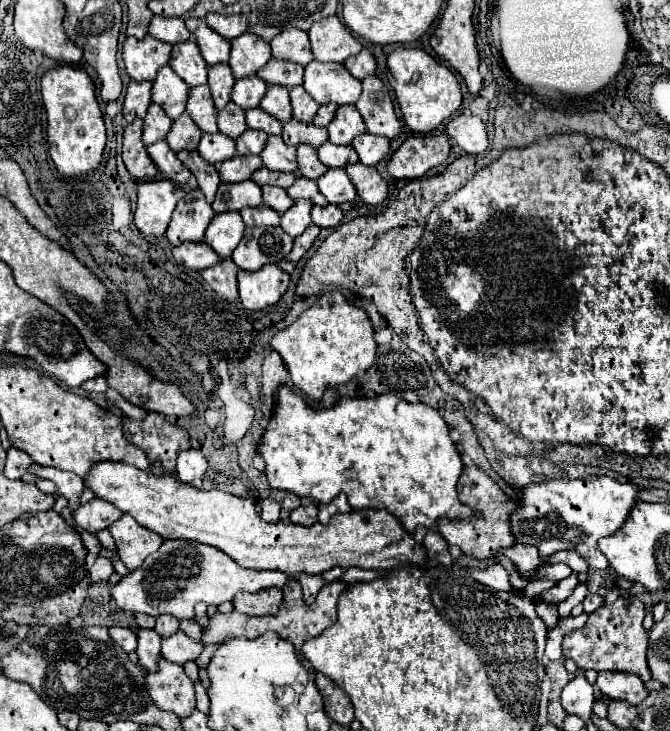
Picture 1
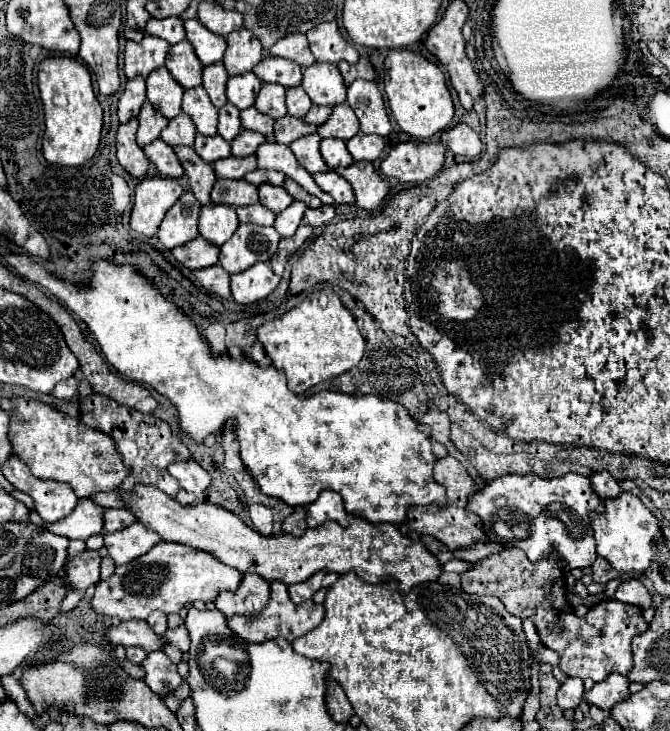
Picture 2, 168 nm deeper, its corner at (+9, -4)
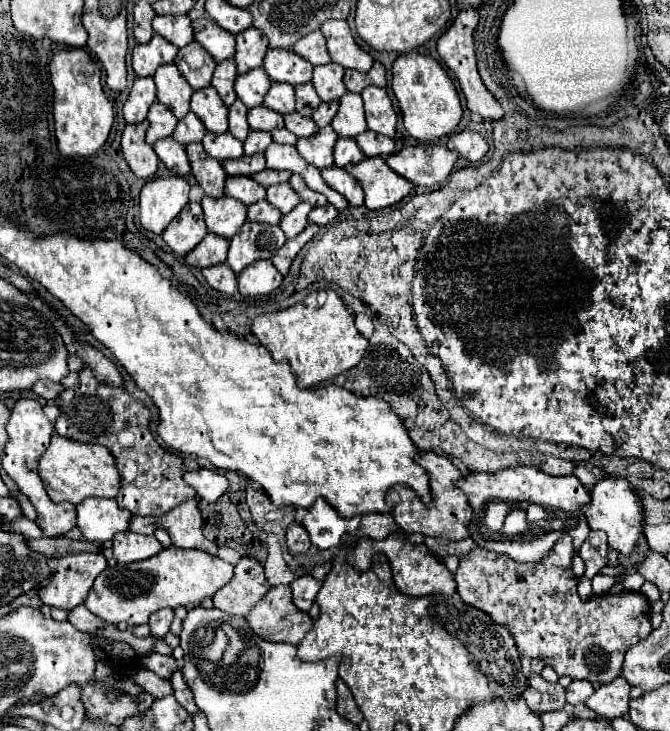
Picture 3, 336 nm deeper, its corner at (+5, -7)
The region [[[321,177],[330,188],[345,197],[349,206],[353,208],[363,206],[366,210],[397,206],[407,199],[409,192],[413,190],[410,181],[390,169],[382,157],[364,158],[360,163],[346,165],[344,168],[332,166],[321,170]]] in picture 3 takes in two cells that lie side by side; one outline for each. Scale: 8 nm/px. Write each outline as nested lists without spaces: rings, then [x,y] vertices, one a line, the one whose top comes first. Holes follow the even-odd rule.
[[[382,157],[364,158],[360,163],[346,165],[343,169],[362,187],[366,210],[397,206],[413,190],[410,181],[390,169]]]
[[[332,166],[321,170],[321,177],[330,188],[345,197],[349,206],[353,208],[363,206],[365,195],[362,187],[343,168]]]

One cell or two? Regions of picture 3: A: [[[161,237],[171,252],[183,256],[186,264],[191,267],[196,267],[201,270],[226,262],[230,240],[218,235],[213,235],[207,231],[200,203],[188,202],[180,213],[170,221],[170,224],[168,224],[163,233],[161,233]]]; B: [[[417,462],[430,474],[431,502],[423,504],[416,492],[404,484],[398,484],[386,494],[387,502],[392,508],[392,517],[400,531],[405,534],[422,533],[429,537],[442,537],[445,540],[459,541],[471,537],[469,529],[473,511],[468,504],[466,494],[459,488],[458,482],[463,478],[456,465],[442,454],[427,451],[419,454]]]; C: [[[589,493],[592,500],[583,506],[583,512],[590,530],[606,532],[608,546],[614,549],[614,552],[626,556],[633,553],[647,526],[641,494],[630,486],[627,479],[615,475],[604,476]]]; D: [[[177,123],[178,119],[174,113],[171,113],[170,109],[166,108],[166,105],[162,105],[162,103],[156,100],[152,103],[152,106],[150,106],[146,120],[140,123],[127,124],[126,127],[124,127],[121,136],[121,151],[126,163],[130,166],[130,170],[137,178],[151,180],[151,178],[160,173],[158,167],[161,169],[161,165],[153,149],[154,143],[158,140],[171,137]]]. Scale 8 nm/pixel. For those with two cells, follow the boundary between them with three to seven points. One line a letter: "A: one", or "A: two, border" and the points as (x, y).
A: two, border (208, 232), (195, 245), (183, 256)
B: one
C: one
D: two, border (147, 119), (148, 127), (144, 139), (152, 146)

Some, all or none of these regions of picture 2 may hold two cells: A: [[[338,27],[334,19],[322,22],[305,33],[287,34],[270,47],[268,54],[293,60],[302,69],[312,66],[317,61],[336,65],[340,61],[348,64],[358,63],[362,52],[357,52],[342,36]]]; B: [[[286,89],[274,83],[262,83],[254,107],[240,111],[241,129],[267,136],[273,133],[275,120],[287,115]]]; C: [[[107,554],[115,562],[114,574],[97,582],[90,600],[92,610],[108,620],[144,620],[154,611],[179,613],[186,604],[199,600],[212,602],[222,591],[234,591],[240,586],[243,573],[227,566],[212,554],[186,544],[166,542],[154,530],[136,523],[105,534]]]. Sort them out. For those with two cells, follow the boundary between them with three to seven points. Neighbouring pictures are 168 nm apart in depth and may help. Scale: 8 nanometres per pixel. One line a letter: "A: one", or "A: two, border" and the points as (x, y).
A: two, border (305, 32), (309, 50), (317, 60)
B: two, border (253, 107), (266, 113), (274, 120)
C: two, border (161, 541), (158, 541), (132, 561), (116, 565)

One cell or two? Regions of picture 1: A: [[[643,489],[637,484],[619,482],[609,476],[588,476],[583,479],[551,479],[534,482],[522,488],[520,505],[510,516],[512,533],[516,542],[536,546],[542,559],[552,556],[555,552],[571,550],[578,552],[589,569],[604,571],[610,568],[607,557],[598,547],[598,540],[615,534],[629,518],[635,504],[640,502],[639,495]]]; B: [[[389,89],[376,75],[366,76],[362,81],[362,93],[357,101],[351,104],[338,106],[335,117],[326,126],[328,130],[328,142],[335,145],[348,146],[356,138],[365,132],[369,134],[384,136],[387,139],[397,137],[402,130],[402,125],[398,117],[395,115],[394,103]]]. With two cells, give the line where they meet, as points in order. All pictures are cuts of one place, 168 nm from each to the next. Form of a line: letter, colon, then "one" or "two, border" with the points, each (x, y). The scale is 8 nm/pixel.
A: one
B: two, border (353, 102), (362, 118), (366, 131)

